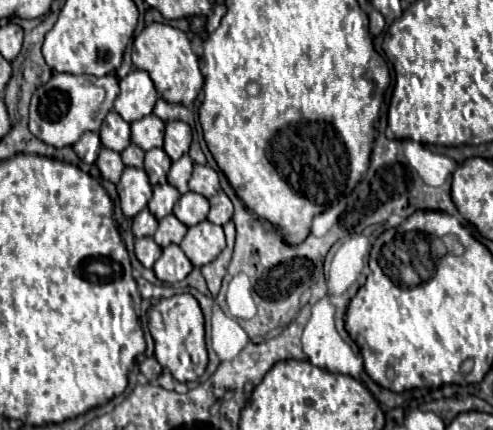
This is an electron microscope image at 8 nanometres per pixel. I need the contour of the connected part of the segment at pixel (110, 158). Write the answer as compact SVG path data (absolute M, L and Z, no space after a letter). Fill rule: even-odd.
M103 148L103 150L101 150L101 154L99 154L99 158L97 158L97 166L99 166L99 170L101 170L101 176L103 176L105 180L113 182L113 184L119 182L121 172L123 172L123 168L125 168L123 162L121 162L119 152L113 152L113 150L109 150L109 148Z

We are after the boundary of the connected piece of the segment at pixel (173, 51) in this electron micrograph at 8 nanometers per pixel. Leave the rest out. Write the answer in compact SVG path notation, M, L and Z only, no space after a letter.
M167 24L145 26L143 32L135 38L131 60L137 70L149 72L159 96L167 102L189 106L197 98L199 90L203 88L203 74L199 70L199 58L195 56L189 38L185 36L185 32L171 28Z

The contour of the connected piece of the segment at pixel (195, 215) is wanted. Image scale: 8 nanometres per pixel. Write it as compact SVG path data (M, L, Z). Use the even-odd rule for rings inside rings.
M187 192L179 198L179 202L173 208L173 214L185 224L185 226L195 226L199 222L203 222L209 214L209 202L205 196L195 194L195 192Z

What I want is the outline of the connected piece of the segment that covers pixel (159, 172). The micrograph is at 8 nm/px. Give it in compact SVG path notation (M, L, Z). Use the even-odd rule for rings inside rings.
M153 148L145 152L145 172L153 186L165 182L169 166L171 166L171 158L167 158L167 154L161 148Z

